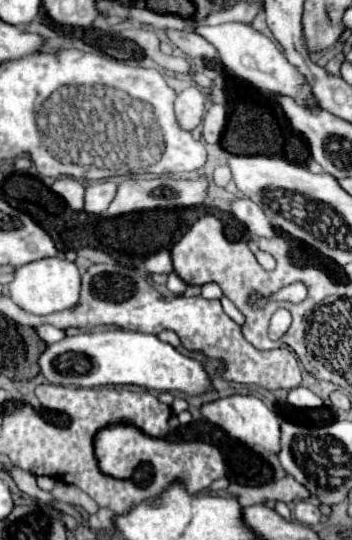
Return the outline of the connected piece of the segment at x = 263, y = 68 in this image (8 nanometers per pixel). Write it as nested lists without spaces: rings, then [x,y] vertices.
[[[208,17],[204,25],[197,27],[196,33],[202,35],[206,41],[210,41],[216,47],[220,61],[234,75],[252,83],[260,91],[270,93],[270,95],[292,97],[302,107],[316,107],[318,105],[314,91],[312,91],[310,83],[304,79],[304,75],[300,75],[300,71],[284,57],[284,53],[276,47],[276,43],[272,39],[268,39],[266,35],[256,31],[254,27],[250,27],[246,23],[212,23]]]

